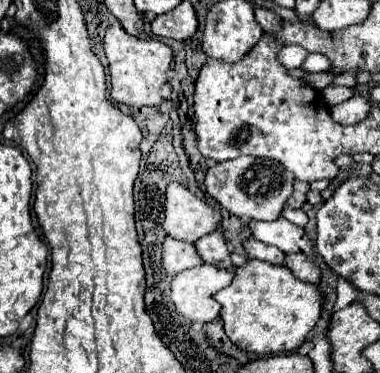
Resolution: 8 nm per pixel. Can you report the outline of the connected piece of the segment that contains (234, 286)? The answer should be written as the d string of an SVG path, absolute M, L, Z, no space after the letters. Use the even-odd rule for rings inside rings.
M249 238L243 242L243 250L249 260L243 266L235 266L233 282L227 288L215 292L213 296L221 304L221 320L225 326L225 334L235 346L247 352L287 354L299 348L305 342L307 334L315 328L321 316L323 294L315 284L295 280L291 270L287 270L285 266L275 266L283 264L285 258L279 248Z

